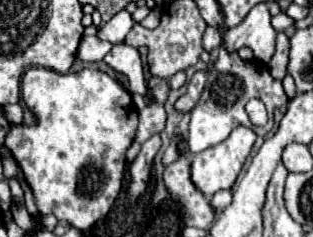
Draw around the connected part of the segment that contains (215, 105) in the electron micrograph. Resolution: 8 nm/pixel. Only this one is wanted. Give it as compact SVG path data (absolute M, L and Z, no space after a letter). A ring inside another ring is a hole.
M223 44L219 48L219 58L213 64L213 68L207 74L207 84L205 90L201 94L201 100L197 102L197 106L191 112L191 124L189 124L189 138L187 138L187 146L189 152L197 154L201 150L207 150L219 142L223 142L233 128L247 126L253 128L257 136L267 136L273 128L273 112L279 106L285 106L289 102L281 80L275 80L269 74L269 68L263 62L245 62L239 58L237 52L229 52ZM251 98L259 98L263 100L263 104L267 106L269 112L269 122L263 128L257 128L251 124L247 112L245 112L245 104Z

